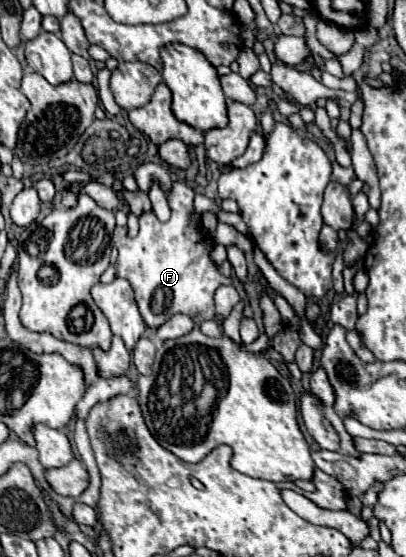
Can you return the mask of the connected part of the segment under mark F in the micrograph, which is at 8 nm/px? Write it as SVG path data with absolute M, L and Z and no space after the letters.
M174 181L168 193L172 215L166 223L158 221L154 211L144 211L136 237L128 237L126 227L116 227L112 235L112 243L118 249L116 277L130 281L144 323L152 329L158 329L176 313L192 319L214 319L214 291L220 285L232 283L232 277L224 277L210 259L214 237L204 231L200 219L194 219L194 195L192 185Z

